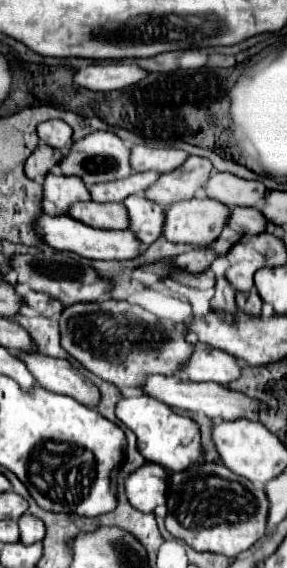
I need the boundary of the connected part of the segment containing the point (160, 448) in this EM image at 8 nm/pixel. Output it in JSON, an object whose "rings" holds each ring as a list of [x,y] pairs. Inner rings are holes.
{"rings":[[[146,395],[120,399],[116,403],[116,417],[136,435],[140,455],[146,461],[158,463],[168,471],[182,471],[190,467],[202,453],[198,425],[192,419],[174,413],[168,405],[162,405],[160,401],[150,401]]]}

